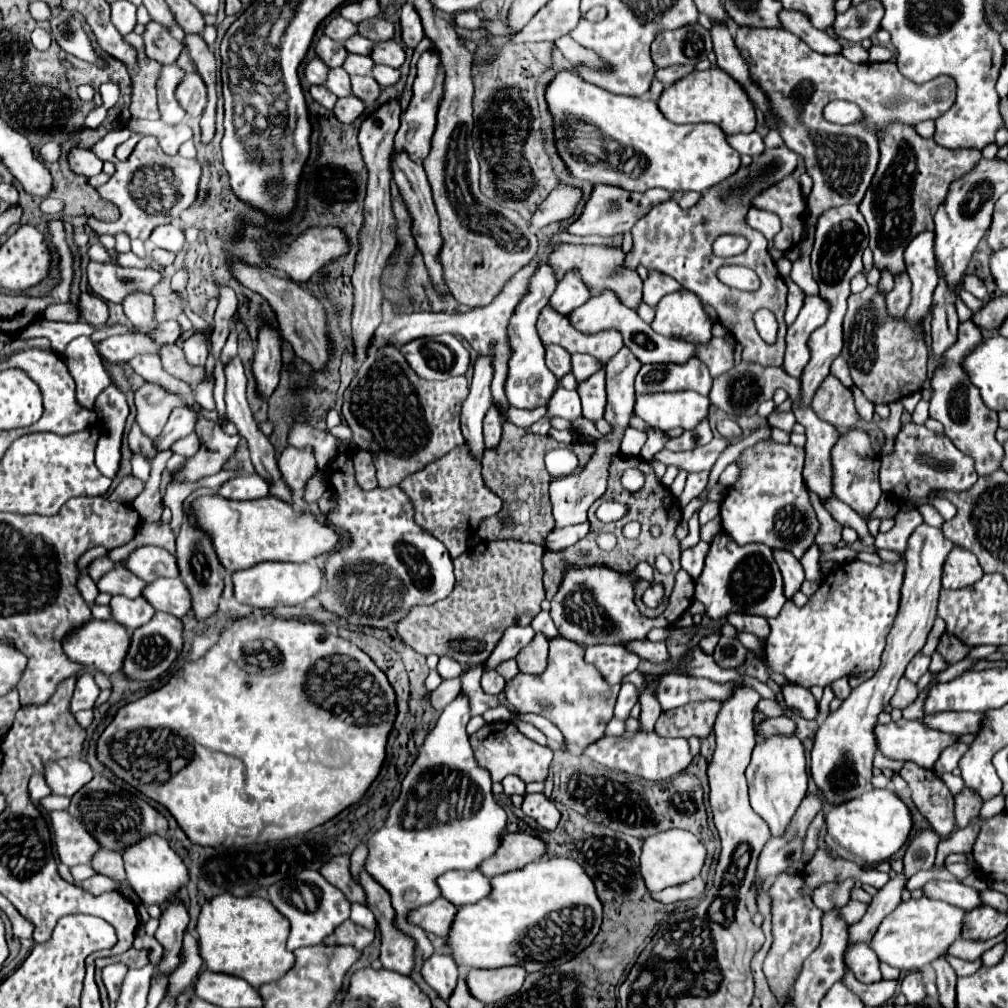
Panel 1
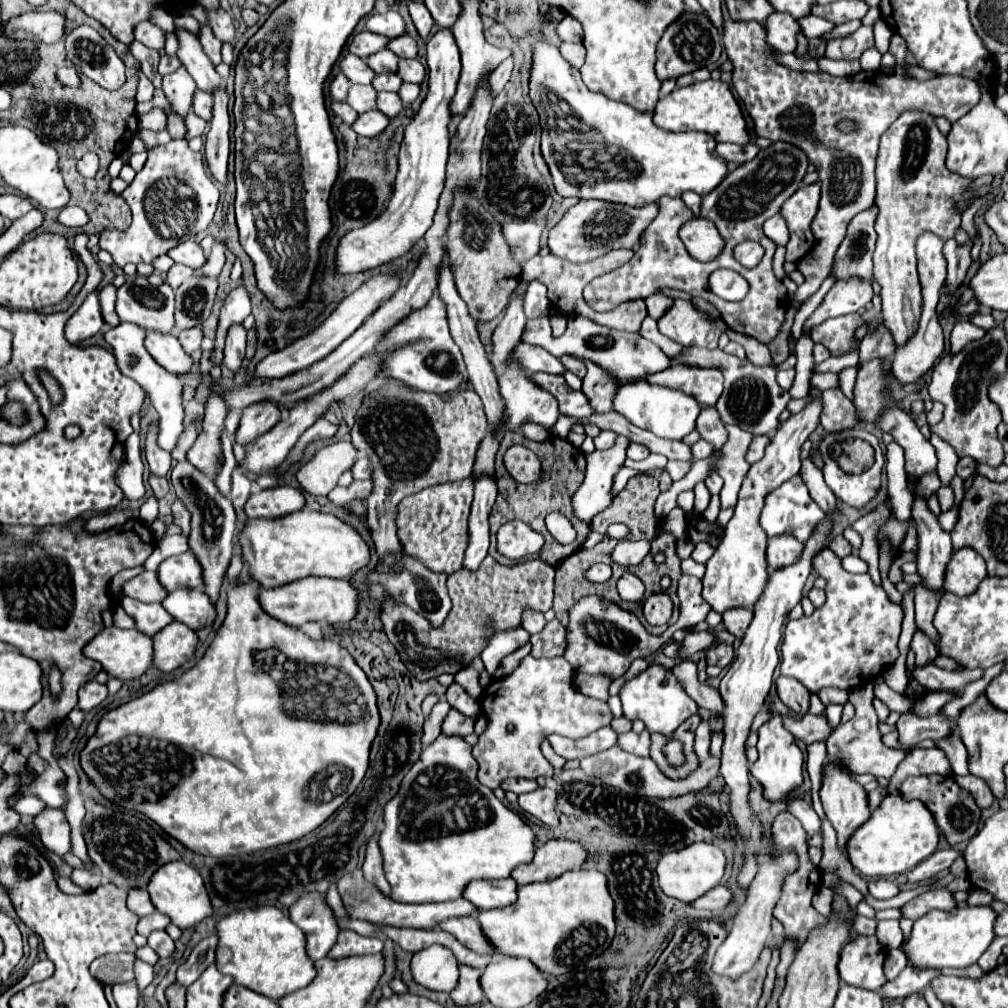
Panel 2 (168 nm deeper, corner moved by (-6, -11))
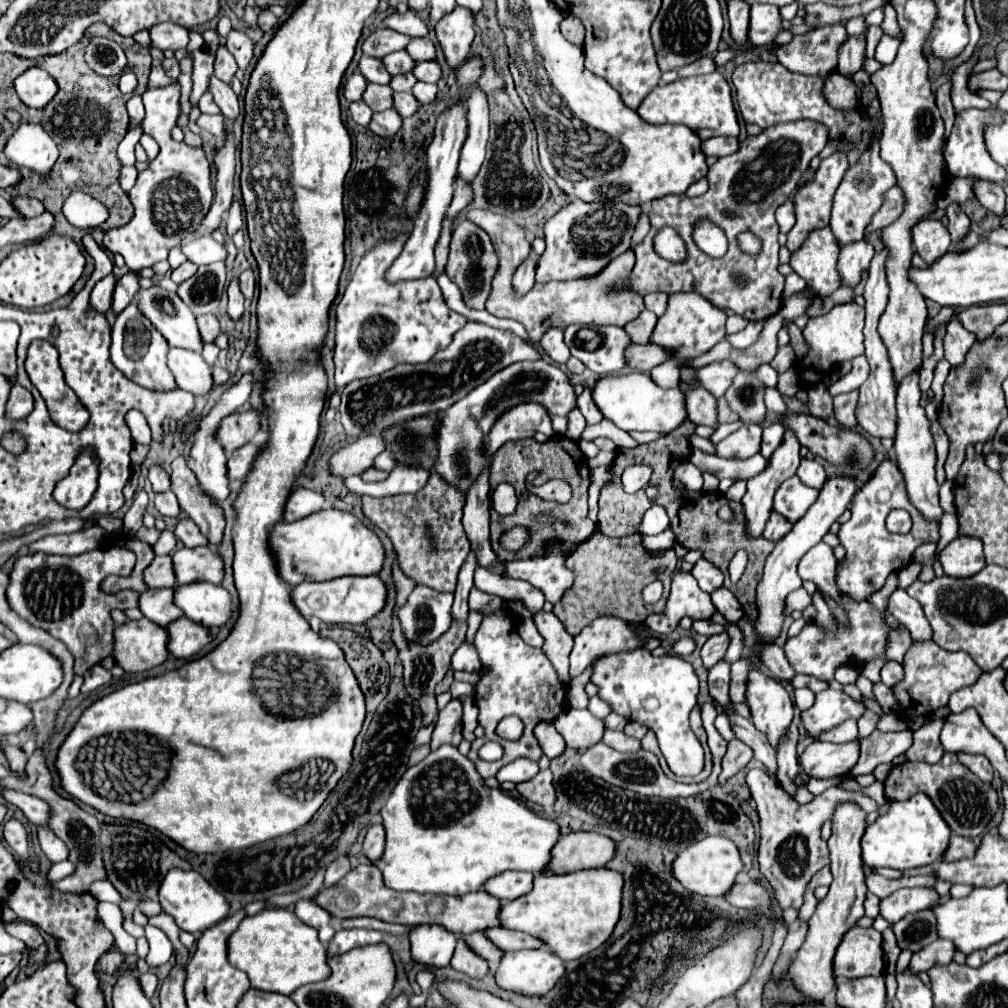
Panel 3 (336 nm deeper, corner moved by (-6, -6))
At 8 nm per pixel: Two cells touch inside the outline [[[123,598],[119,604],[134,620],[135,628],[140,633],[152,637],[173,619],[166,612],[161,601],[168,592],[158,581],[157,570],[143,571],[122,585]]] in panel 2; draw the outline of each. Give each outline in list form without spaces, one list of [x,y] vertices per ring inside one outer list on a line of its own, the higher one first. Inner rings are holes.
[[[157,570],[143,571],[122,585],[121,593],[125,597],[137,599],[142,603],[161,603],[168,595],[158,581]]]
[[[123,596],[119,604],[127,615],[132,617],[135,628],[140,633],[147,634],[148,637],[156,635],[163,627],[173,621],[161,603],[142,603],[142,601],[137,601],[137,599]]]

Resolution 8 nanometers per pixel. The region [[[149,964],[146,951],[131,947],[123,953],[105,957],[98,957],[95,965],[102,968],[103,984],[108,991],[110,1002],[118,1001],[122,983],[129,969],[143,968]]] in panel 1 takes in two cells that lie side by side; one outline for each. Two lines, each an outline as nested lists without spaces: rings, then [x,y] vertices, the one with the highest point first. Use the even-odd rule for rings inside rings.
[[[131,947],[121,954],[98,957],[95,960],[95,965],[100,968],[110,965],[110,963],[122,963],[122,965],[126,965],[129,969],[137,969],[147,966],[149,964],[149,958],[147,958],[146,951]]]
[[[110,963],[110,965],[105,965],[101,970],[103,984],[108,991],[108,997],[112,1004],[118,1001],[122,983],[128,970],[129,968],[126,965],[122,965],[122,963]]]

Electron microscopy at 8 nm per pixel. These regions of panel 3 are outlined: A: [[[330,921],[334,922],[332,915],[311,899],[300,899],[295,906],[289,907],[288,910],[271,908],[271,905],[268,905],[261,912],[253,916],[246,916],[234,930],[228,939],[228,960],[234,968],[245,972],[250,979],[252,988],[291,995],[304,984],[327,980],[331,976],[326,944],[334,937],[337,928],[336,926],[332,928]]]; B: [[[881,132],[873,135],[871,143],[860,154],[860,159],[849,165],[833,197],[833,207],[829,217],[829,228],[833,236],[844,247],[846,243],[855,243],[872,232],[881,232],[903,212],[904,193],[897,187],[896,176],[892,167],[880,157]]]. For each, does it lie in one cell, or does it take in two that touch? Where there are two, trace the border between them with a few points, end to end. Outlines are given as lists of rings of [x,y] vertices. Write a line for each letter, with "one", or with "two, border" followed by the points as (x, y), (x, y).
A: two, border (292, 908), (305, 923), (311, 925), (317, 931), (318, 938), (325, 944)
B: two, border (896, 185), (884, 195), (882, 203), (864, 229), (865, 236)

